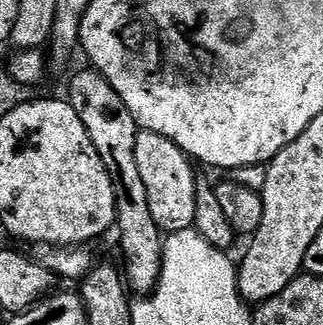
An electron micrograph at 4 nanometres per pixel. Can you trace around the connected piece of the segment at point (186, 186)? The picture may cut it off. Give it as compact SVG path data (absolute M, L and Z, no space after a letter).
M140 129L134 143L134 159L142 175L142 184L146 187L150 215L154 215L154 223L158 223L160 232L167 235L193 228L198 173L197 170L192 170L192 158L183 153L178 143L174 143L166 135L158 135L149 129Z

